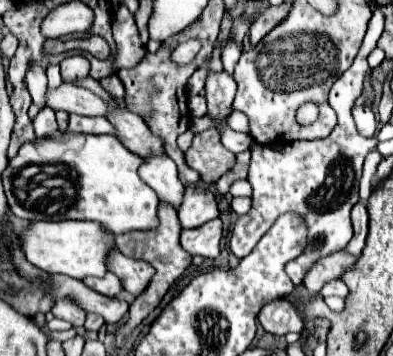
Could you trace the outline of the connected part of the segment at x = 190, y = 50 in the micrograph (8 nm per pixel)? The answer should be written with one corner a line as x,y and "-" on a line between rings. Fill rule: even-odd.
198,39
186,41
186,43
182,43
182,45
178,45
178,47
174,49
172,59
174,59
176,63
190,63
190,61
194,59
194,55
198,53
198,49
200,49
200,41
198,41

